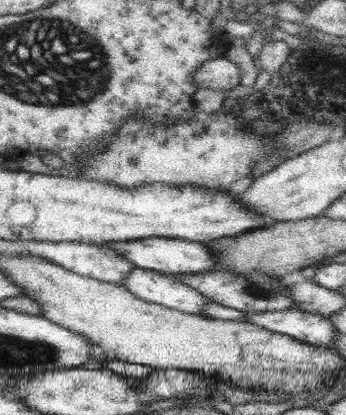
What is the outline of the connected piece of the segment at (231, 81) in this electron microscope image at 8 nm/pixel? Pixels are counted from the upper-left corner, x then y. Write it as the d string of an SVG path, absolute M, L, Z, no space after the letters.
M224 57L205 61L197 70L193 82L198 88L221 89L230 92L241 83L242 72L238 65Z

